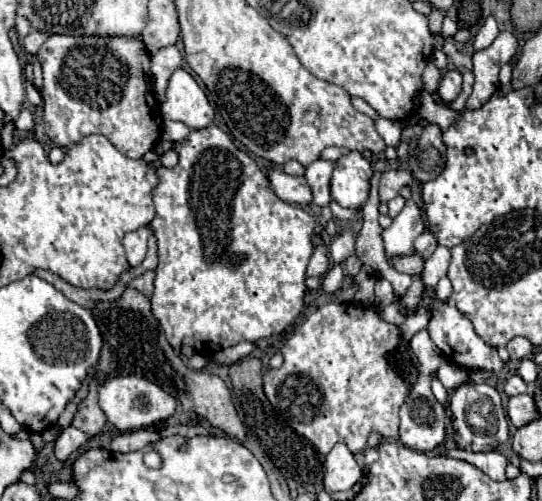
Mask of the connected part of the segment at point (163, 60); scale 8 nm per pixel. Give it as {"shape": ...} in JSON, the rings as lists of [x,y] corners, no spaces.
{"shape":[[[176,45],[172,47],[162,47],[160,51],[150,55],[150,77],[152,77],[152,89],[162,103],[166,99],[164,91],[168,85],[170,75],[182,65],[182,55]]]}

